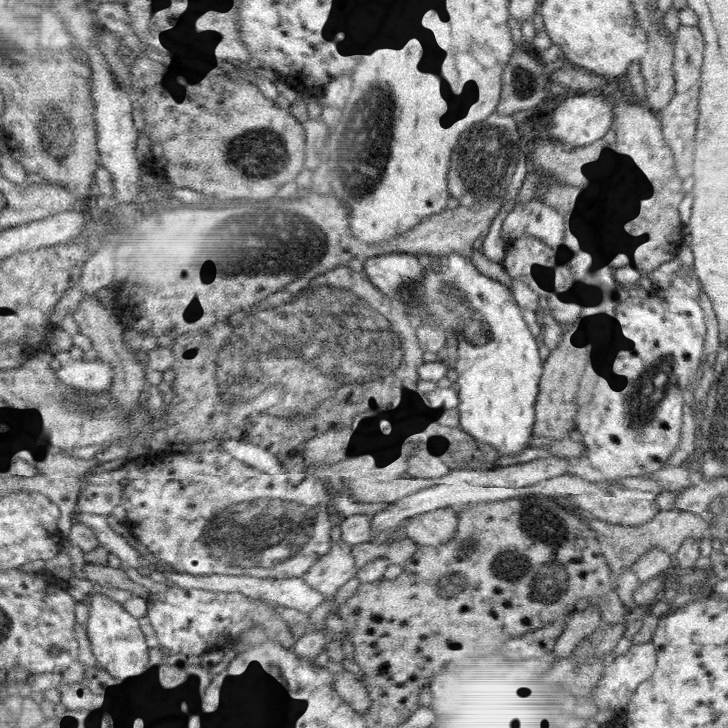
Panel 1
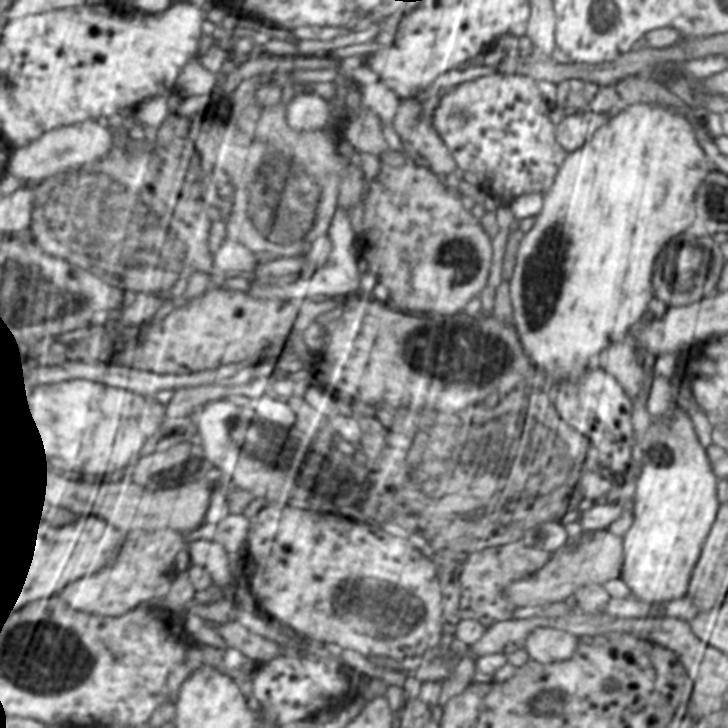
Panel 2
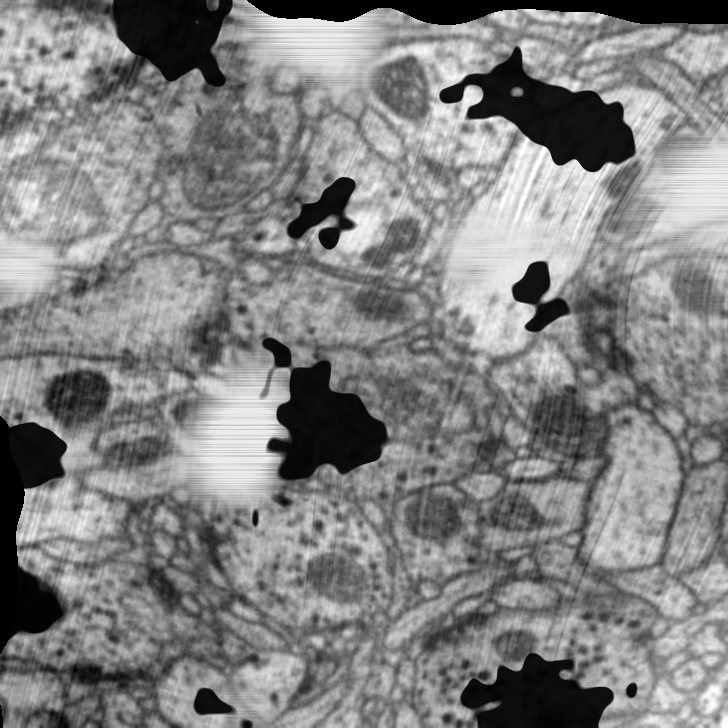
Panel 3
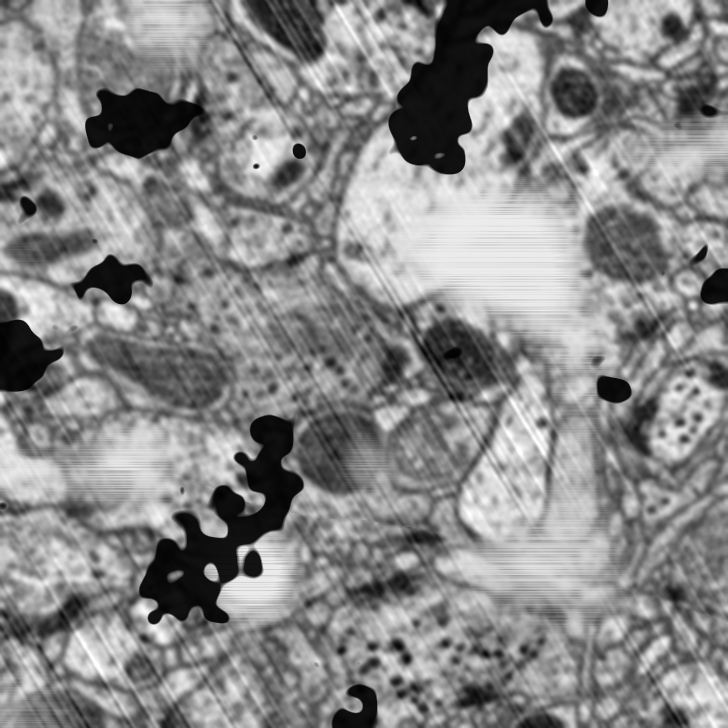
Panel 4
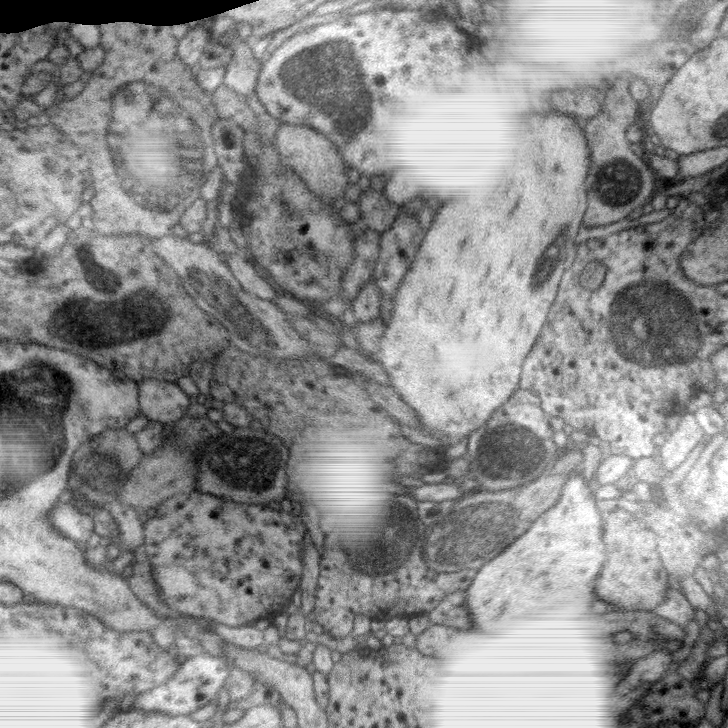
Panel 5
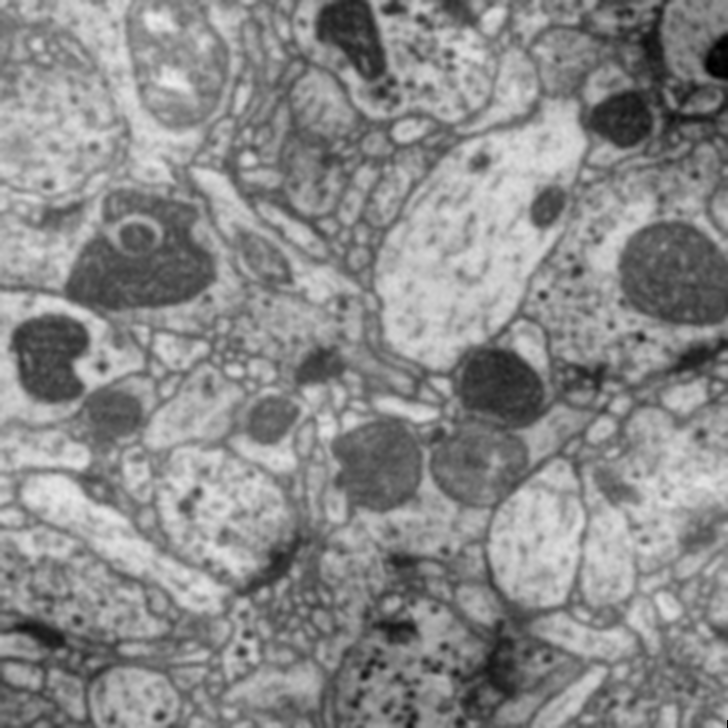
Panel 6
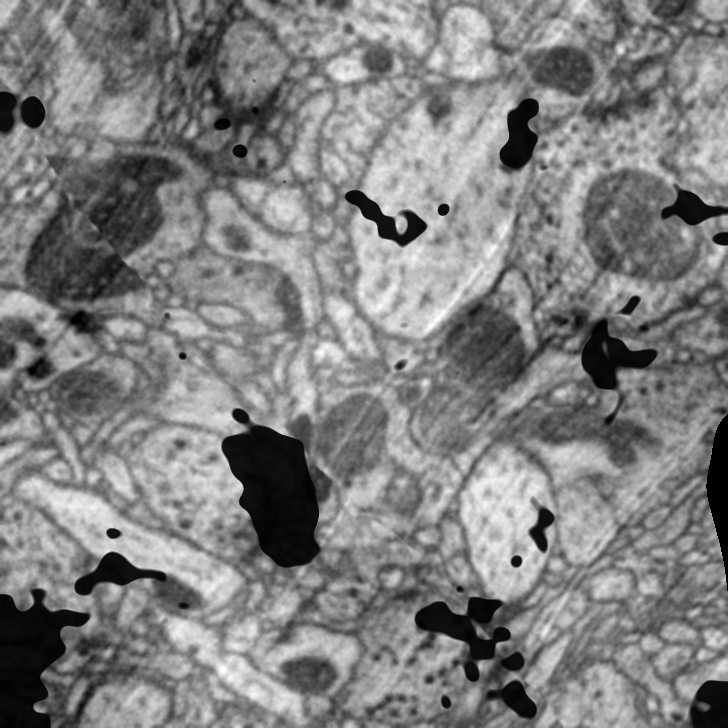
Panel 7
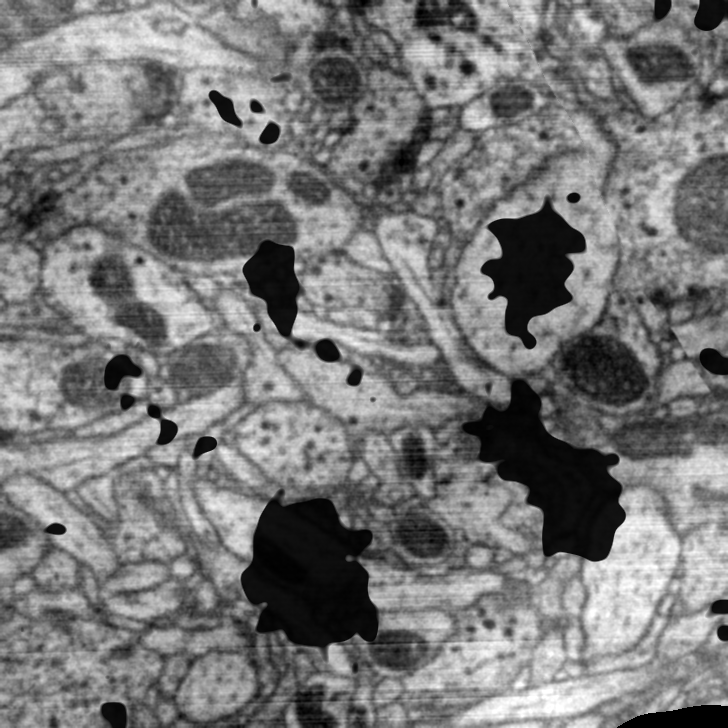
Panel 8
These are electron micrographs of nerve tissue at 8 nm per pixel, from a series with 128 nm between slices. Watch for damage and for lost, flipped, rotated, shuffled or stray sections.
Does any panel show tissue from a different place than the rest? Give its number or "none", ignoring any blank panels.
none

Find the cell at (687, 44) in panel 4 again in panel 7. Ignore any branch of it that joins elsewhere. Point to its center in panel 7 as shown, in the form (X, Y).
(655, 42)

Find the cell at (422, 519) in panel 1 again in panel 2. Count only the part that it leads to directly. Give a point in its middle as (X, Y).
(546, 644)

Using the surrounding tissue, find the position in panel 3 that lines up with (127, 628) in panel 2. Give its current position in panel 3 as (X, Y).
(101, 580)

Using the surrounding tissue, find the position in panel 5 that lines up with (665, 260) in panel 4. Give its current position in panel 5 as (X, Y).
(690, 337)

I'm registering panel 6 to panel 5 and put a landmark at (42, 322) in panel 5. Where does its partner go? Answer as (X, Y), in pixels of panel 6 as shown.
(66, 277)

